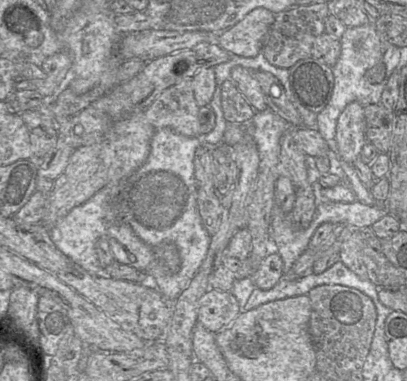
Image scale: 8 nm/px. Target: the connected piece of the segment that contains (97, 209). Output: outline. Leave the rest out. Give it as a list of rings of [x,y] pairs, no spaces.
[[[259,54],[256,57],[232,56],[228,62],[215,66],[213,69],[217,86],[210,102],[211,108],[216,115],[216,125],[214,129],[206,135],[200,135],[197,137],[186,137],[173,132],[169,128],[157,129],[150,141],[150,153],[148,158],[137,170],[135,170],[122,182],[120,192],[114,199],[110,199],[108,197],[108,187],[103,187],[86,202],[71,209],[67,215],[62,217],[51,228],[49,228],[51,240],[63,254],[89,273],[97,276],[107,276],[104,268],[102,268],[98,262],[96,242],[100,237],[106,235],[108,226],[111,223],[115,221],[123,221],[132,228],[135,234],[144,243],[151,247],[156,247],[162,243],[168,242],[177,246],[181,258],[181,267],[177,273],[171,273],[159,261],[153,261],[145,270],[139,271],[146,274],[145,278],[149,278],[149,280],[153,282],[165,300],[175,301],[179,297],[179,295],[188,287],[189,283],[202,265],[207,255],[212,237],[212,235],[210,235],[204,228],[197,208],[196,201],[199,187],[194,176],[195,153],[202,144],[208,145],[211,149],[213,149],[223,141],[227,122],[224,118],[221,106],[221,85],[225,81],[229,80],[231,70],[237,66],[244,67],[254,72],[260,71],[271,73],[285,86],[288,95],[289,70],[280,69],[271,65],[263,54]]]

